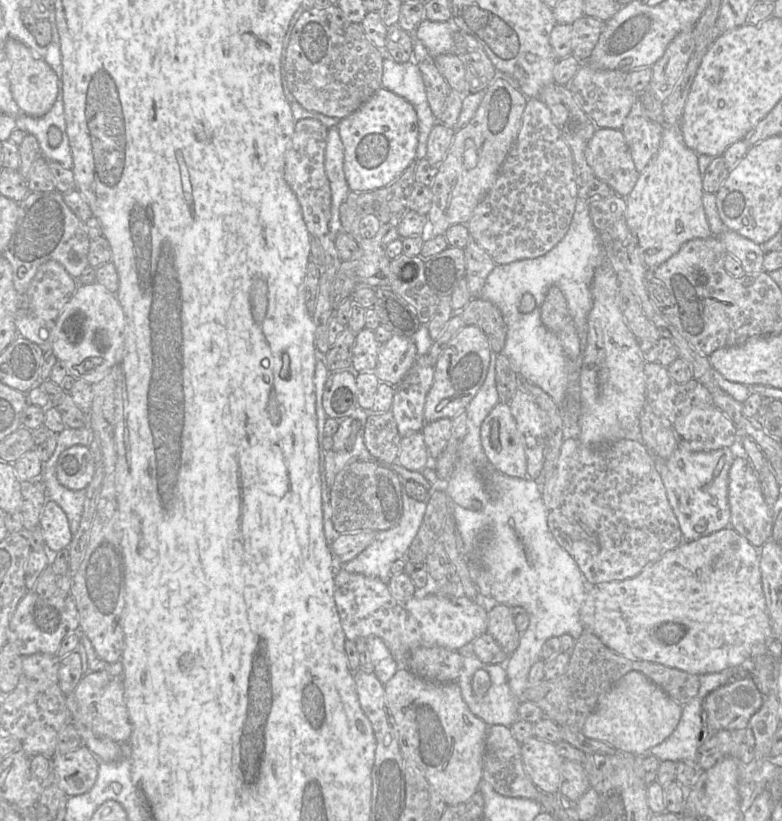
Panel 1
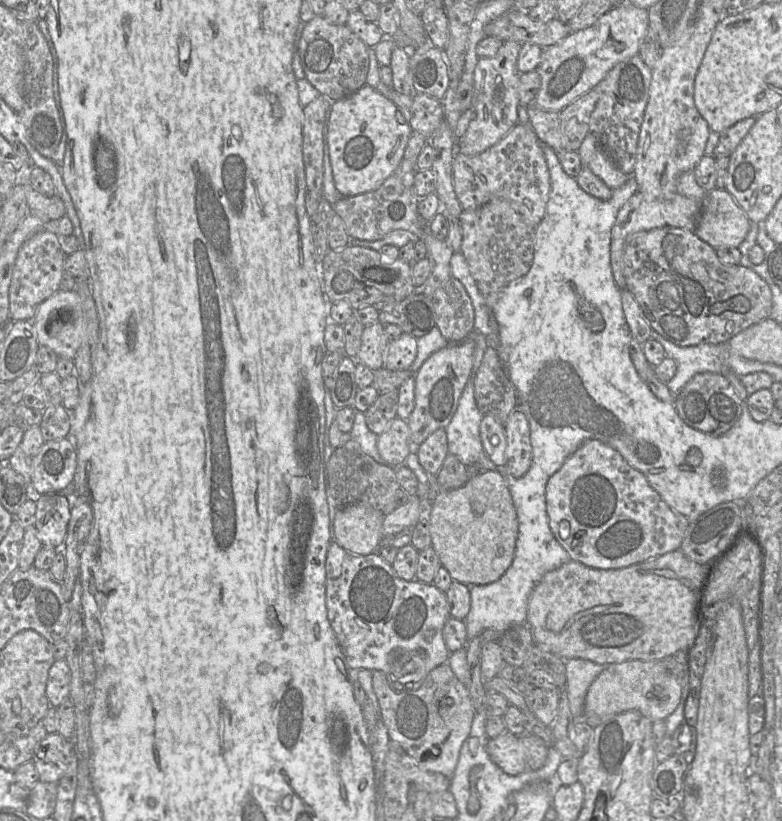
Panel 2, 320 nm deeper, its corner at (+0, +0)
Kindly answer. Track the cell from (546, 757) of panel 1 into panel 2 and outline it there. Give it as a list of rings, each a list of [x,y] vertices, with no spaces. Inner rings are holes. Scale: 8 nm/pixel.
[[[508,730],[489,739],[487,752],[491,760],[508,775],[517,776],[528,769],[520,737]]]

